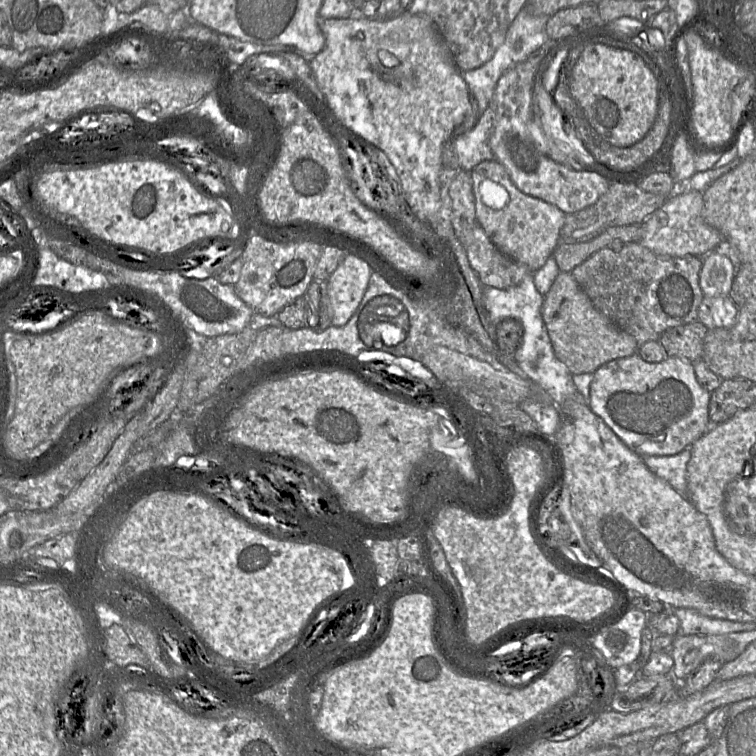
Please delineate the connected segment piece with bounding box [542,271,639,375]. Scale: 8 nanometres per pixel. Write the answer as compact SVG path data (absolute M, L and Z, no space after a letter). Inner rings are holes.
M560 271L544 296L542 318L555 356L567 366L572 375L594 373L612 360L637 353L639 348L632 335L619 329L594 307L571 272Z

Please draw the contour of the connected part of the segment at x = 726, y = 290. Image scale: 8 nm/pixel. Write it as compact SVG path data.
M713 250L702 259L699 284L704 296L729 295L737 271L734 261L721 250Z

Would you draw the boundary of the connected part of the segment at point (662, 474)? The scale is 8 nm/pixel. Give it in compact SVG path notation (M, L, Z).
M691 449L669 456L641 456L647 468L657 477L667 482L681 496L687 498L687 465Z

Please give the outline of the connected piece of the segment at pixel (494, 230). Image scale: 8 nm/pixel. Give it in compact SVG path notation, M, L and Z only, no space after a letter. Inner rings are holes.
M495 159L482 161L469 172L476 222L503 254L525 264L531 272L540 269L560 243L560 232L567 215L557 206L520 191L506 168Z

